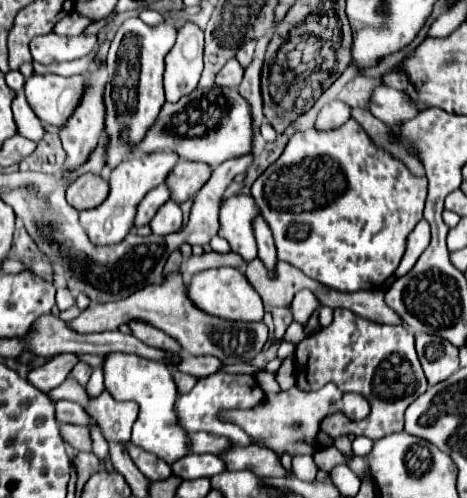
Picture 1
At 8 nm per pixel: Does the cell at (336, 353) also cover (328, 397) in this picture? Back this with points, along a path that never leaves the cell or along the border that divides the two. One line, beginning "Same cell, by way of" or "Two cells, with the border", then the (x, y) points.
Two cells, with the border (302, 390), (305, 392), (319, 391), (327, 385), (327, 382), (332, 382), (337, 387), (337, 390), (340, 390), (342, 393), (357, 393)

